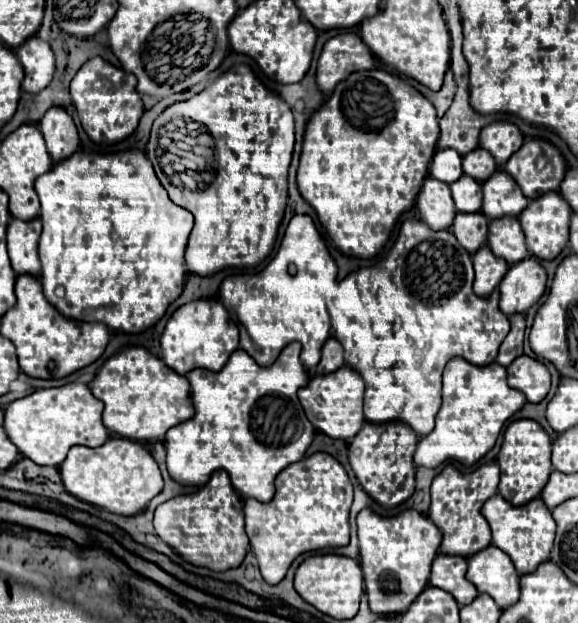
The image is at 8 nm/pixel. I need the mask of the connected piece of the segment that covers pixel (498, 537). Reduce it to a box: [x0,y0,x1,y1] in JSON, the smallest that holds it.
[482,495,556,575]

